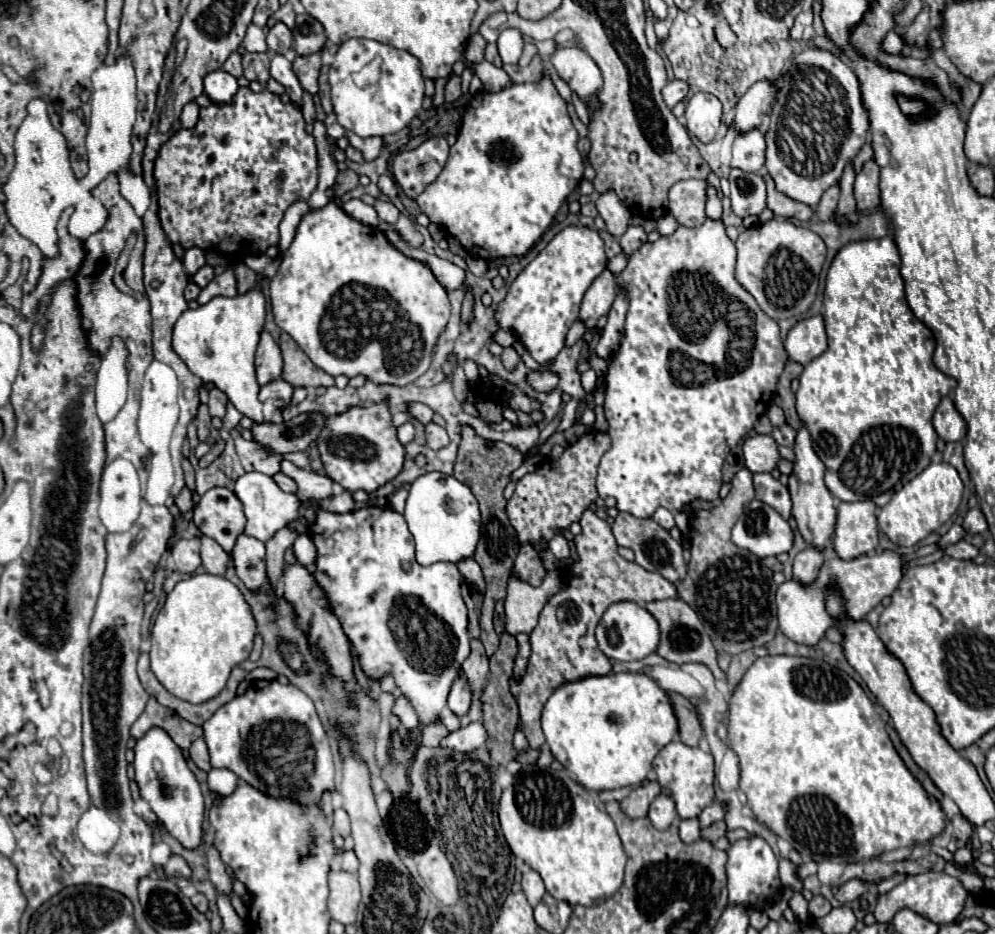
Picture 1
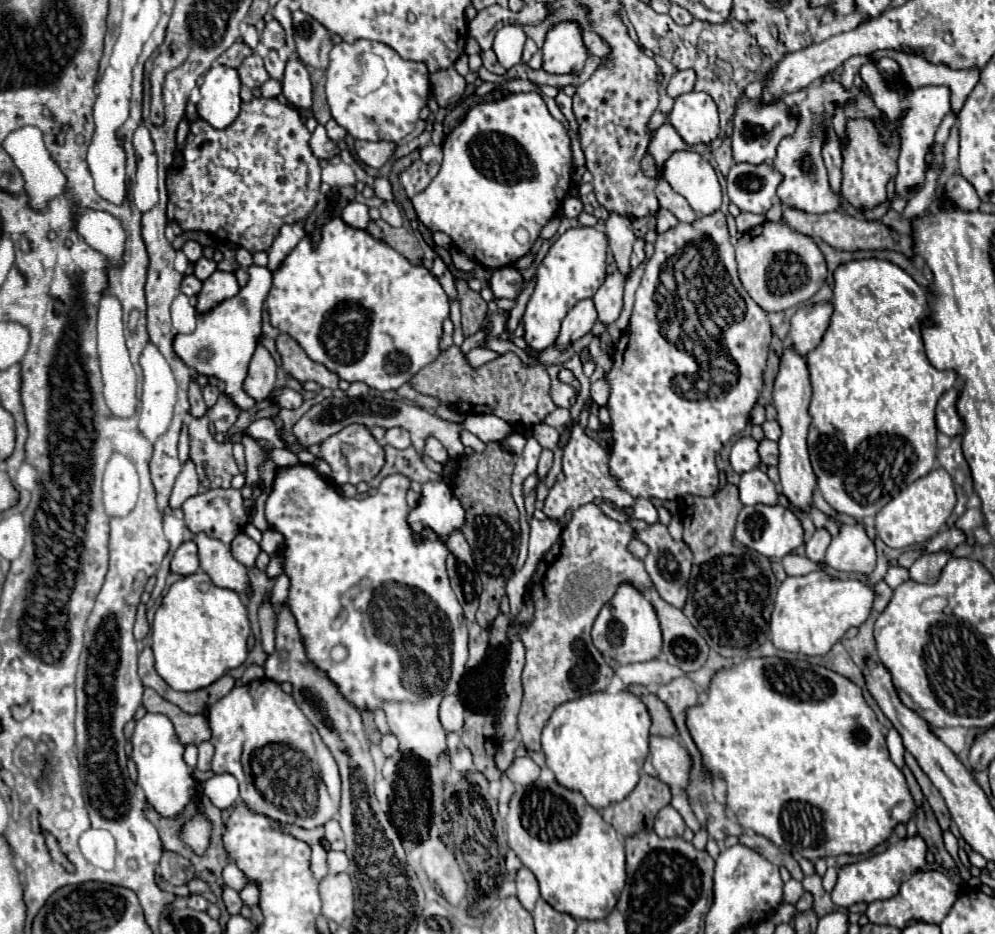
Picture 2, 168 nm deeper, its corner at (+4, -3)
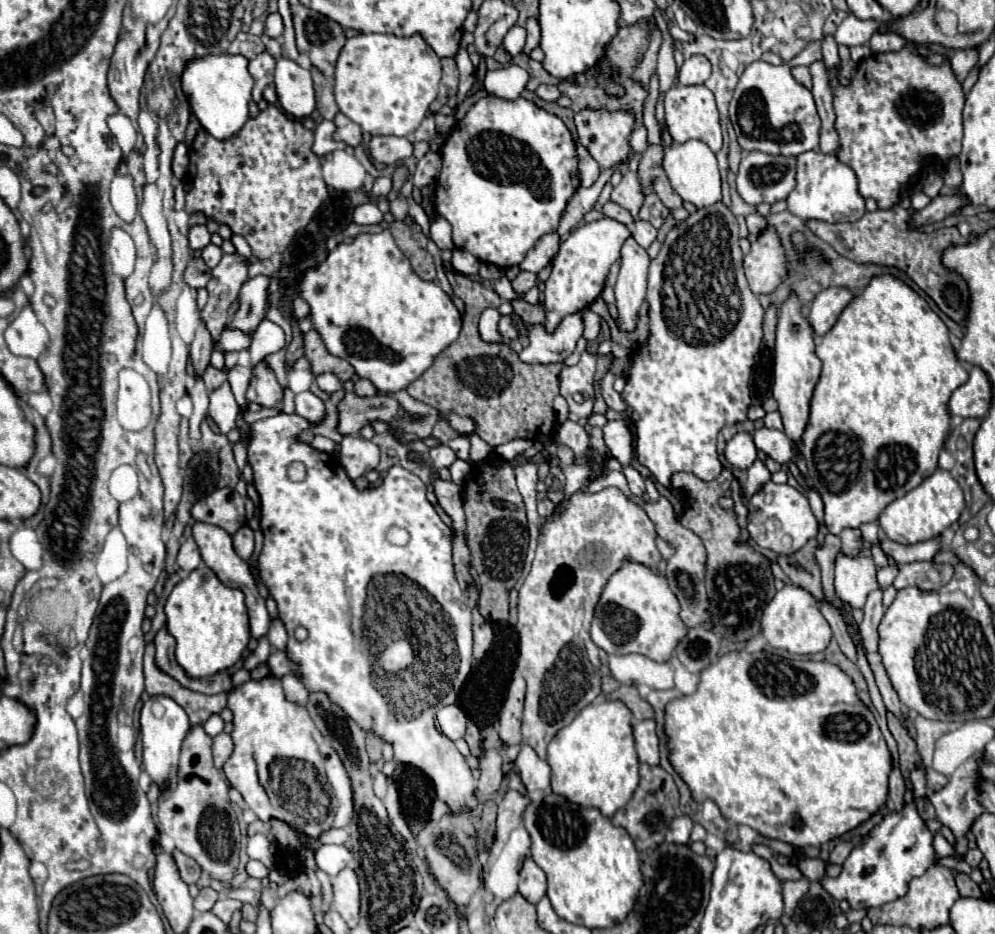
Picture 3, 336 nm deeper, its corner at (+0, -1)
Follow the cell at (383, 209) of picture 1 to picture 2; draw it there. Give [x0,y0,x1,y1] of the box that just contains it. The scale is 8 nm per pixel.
[379,202,403,226]

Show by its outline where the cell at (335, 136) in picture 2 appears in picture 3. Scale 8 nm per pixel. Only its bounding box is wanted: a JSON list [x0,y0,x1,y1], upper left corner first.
[333,112,361,146]

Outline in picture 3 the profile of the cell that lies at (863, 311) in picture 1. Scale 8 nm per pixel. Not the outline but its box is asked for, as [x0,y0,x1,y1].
[801,274,967,534]

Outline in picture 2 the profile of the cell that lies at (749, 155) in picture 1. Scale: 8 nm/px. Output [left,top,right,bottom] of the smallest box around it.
[733,94,799,164]

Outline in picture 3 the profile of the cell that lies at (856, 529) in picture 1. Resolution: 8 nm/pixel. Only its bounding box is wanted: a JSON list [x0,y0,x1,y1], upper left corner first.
[835,548,877,608]

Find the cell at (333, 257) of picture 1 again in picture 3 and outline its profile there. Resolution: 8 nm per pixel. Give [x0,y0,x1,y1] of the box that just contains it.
[277,228,461,392]

